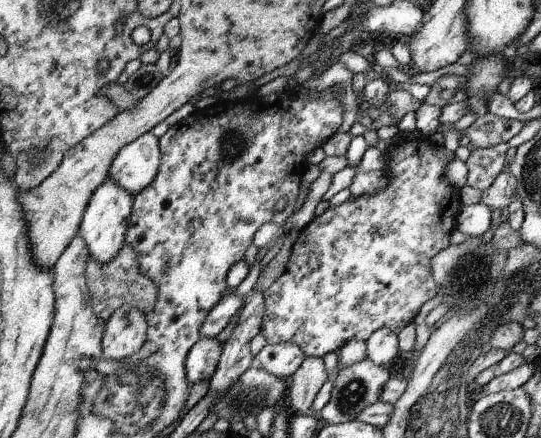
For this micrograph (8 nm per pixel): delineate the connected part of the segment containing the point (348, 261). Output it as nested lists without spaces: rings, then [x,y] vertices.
[[[412,133],[401,134],[397,140],[399,140],[399,144],[392,144],[384,154],[386,161],[383,169],[387,170],[387,174],[389,174],[387,176],[389,182],[387,182],[385,188],[375,190],[369,196],[359,196],[359,198],[350,196],[340,206],[328,207],[323,214],[314,217],[311,223],[300,230],[299,236],[291,250],[286,269],[264,292],[266,307],[260,333],[265,336],[267,345],[291,341],[303,348],[306,352],[306,357],[322,358],[327,352],[336,352],[338,349],[341,349],[347,341],[355,339],[366,342],[371,334],[382,328],[389,328],[391,332],[395,332],[398,335],[404,326],[409,325],[414,320],[421,306],[427,300],[431,300],[437,294],[437,290],[441,288],[441,286],[437,286],[434,275],[430,271],[430,261],[433,260],[435,254],[441,253],[443,248],[447,248],[450,245],[447,238],[453,232],[455,218],[457,218],[457,214],[461,210],[460,190],[455,189],[455,186],[451,186],[447,176],[445,176],[445,170],[447,170],[449,162],[455,159],[456,155],[454,152],[446,150],[444,146],[435,146],[435,144],[431,144],[428,141],[428,138],[417,138]]]

